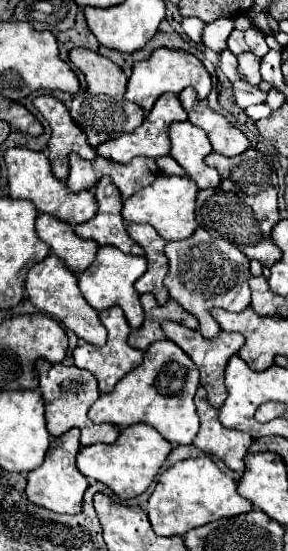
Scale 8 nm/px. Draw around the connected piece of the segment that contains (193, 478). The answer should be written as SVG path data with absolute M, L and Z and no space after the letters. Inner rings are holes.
M209 457L185 459L171 465L155 485L149 503L147 515L157 535L185 535L187 531L201 527L205 523L235 517L241 513L249 513L253 503L243 499L237 493L237 485L231 477L227 477Z

